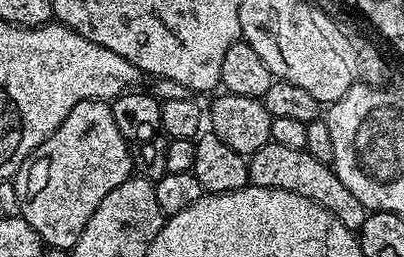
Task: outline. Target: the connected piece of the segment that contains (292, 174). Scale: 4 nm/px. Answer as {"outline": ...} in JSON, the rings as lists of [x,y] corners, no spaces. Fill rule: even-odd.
{"outline":[[[270,142],[253,156],[247,157],[247,162],[251,187],[290,190],[290,194],[298,194],[334,214],[334,218],[338,218],[338,222],[342,222],[342,226],[346,226],[352,232],[359,233],[364,220],[370,215],[369,210],[364,208],[356,195],[342,184],[342,178],[338,178],[332,167],[318,162],[318,158],[304,150],[289,150],[287,146],[278,146]]]}

